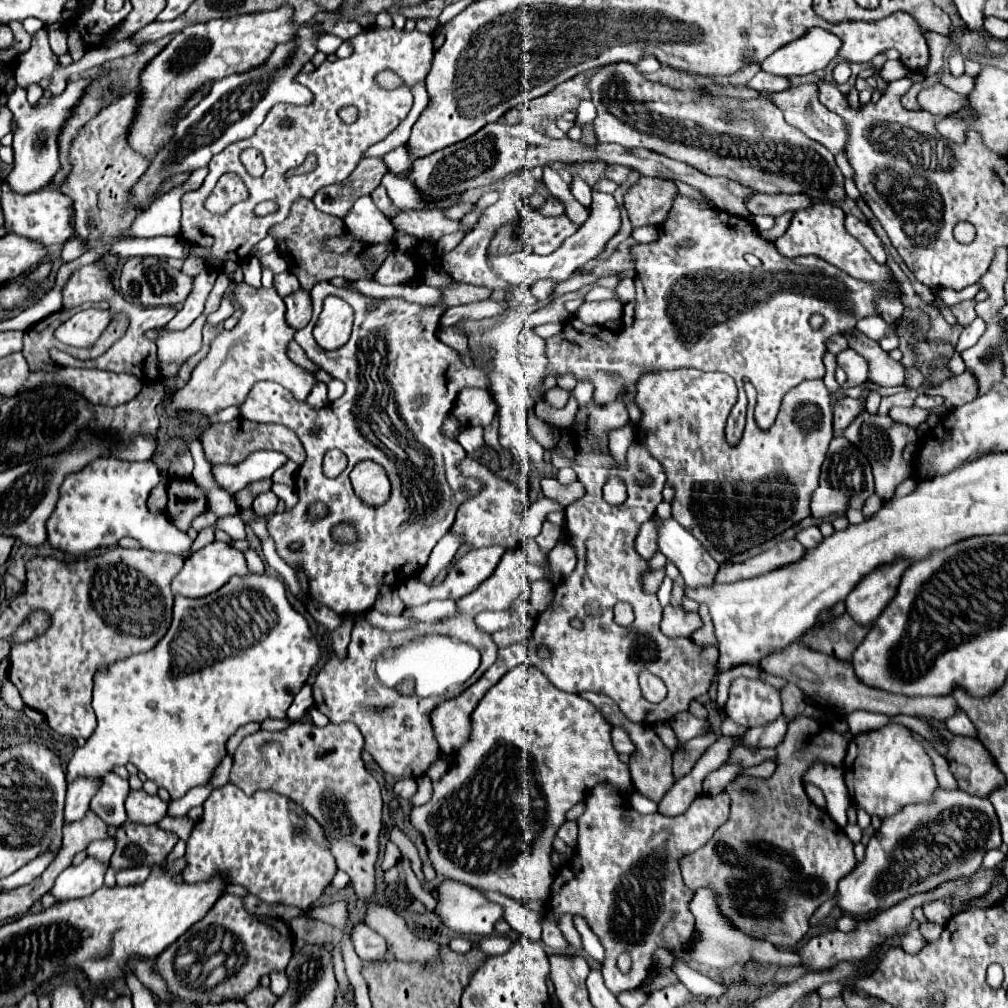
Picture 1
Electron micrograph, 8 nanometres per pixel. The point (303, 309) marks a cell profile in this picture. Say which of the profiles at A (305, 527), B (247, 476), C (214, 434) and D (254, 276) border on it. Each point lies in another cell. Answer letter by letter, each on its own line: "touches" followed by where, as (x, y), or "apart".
A: touches (312, 312)
B: apart
C: apart
D: apart

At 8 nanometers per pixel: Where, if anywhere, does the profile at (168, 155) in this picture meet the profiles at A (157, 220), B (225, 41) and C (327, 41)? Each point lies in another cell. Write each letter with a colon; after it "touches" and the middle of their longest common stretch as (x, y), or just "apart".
A: touches (148, 206)
B: touches (264, 62)
C: touches (317, 41)

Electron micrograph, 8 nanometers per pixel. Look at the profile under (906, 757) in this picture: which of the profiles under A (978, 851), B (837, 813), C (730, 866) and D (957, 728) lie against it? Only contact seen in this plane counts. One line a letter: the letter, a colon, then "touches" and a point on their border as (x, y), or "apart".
A: touches (912, 803)
B: touches (846, 786)
C: touches (845, 752)
D: apart

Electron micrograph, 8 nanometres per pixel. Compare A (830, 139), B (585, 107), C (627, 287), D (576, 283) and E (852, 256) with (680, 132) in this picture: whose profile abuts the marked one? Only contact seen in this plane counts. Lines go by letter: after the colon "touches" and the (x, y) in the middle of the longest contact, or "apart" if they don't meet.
A: touches (798, 128)
B: touches (596, 112)
C: apart
D: apart
E: touches (823, 200)

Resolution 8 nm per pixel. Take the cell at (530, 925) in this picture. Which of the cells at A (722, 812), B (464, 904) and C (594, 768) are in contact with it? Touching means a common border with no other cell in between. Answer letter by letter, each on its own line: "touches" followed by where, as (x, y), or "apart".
A: touches (541, 925)
B: touches (493, 902)
C: touches (502, 894)

